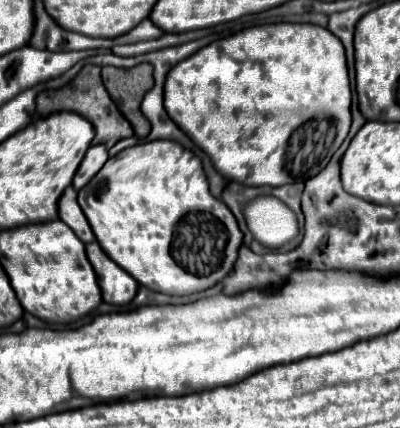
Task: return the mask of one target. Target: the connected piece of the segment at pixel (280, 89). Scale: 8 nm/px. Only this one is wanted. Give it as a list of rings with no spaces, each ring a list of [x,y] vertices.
[[[265,24],[265,26],[253,26],[247,28],[235,36],[211,42],[209,46],[201,48],[197,54],[185,58],[185,62],[179,62],[169,72],[169,78],[163,86],[163,102],[169,118],[181,126],[181,130],[193,140],[195,146],[199,146],[211,160],[213,168],[227,180],[245,184],[245,186],[283,186],[293,182],[307,182],[315,174],[321,172],[321,160],[329,162],[329,158],[335,154],[335,150],[341,146],[343,138],[349,132],[351,126],[351,90],[349,90],[349,76],[347,76],[347,62],[345,62],[345,50],[341,46],[341,40],[335,34],[329,34],[327,28],[321,28],[317,24]]]

